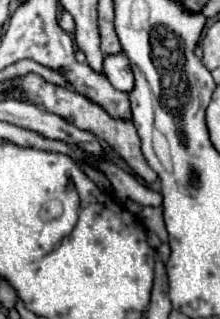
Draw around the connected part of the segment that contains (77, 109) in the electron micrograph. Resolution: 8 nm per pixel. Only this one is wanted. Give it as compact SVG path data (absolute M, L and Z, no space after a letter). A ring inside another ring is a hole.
M28 74L24 80L22 80L22 100L30 100L30 102L36 102L36 104L44 104L44 108L48 112L54 112L58 116L62 116L64 120L72 122L74 126L82 128L82 130L88 130L92 134L96 134L98 138L102 138L112 150L118 152L118 156L128 164L132 166L132 170L148 184L156 182L158 176L156 172L148 166L148 162L144 160L144 154L140 150L140 138L136 134L136 126L132 124L132 120L116 120L114 116L108 116L108 112L104 112L104 108L100 108L100 104L92 104L92 100L88 100L86 96L80 96L78 92L72 92L68 88L60 88L60 86L52 86L48 84L44 78L36 76L36 74Z

